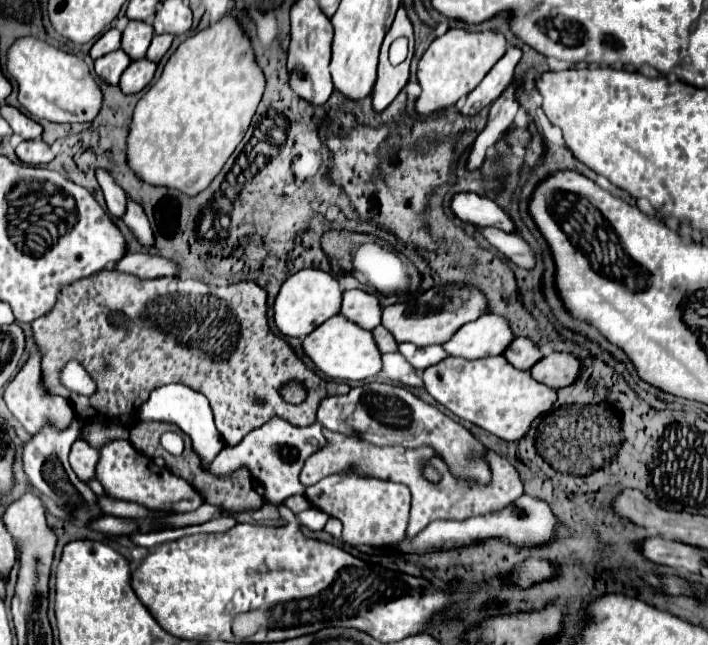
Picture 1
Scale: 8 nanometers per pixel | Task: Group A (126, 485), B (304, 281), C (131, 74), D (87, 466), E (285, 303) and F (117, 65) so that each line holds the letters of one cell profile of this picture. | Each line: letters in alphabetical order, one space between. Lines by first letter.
A
B E
C
D
F

